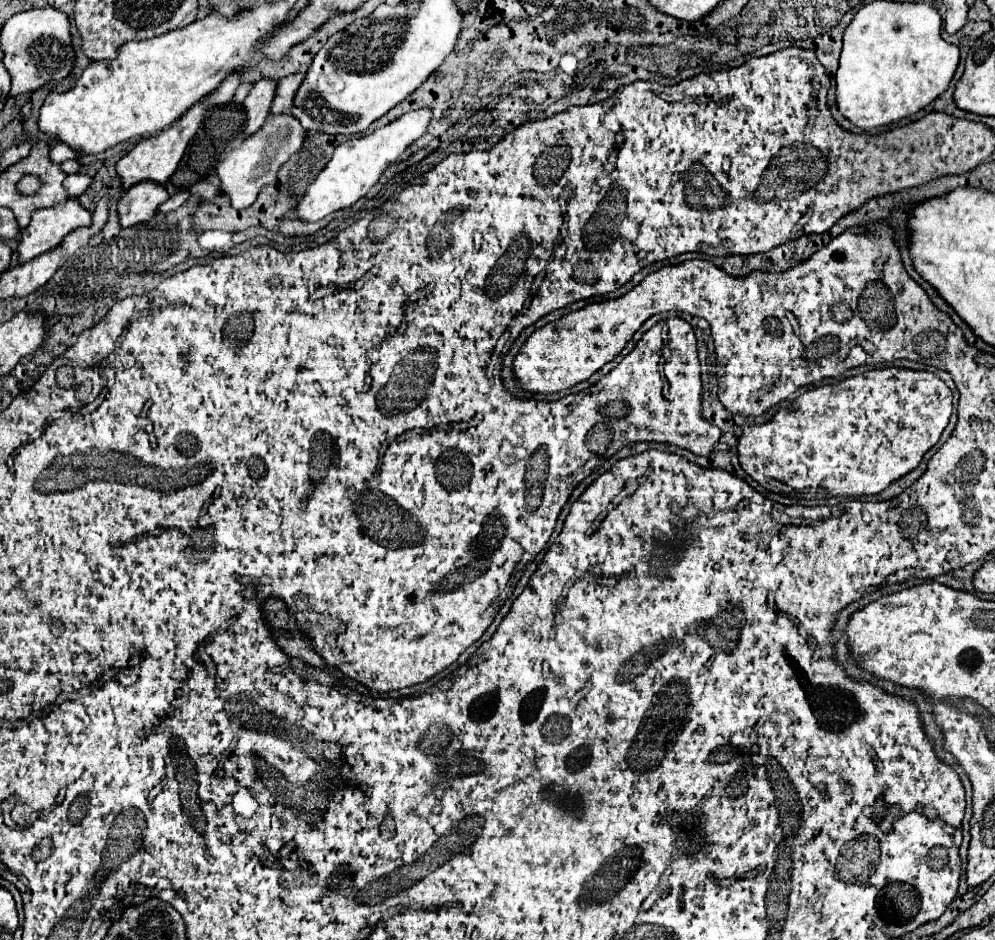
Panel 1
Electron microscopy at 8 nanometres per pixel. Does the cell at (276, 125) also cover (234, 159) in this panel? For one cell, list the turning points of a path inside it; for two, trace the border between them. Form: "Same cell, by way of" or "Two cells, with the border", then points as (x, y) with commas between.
Same cell, by way of (256, 147)

